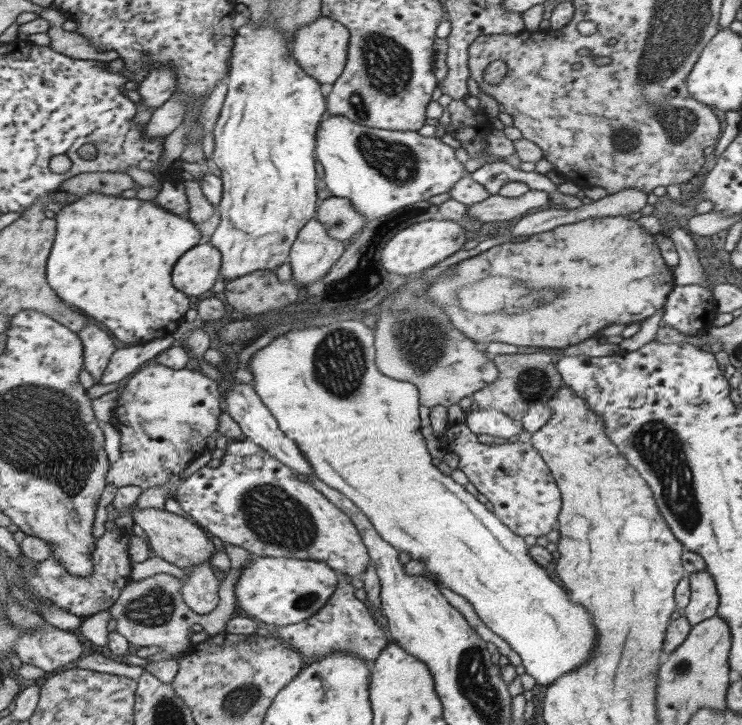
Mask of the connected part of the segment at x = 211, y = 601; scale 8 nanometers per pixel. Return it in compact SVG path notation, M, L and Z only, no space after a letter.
M199 563L183 568L185 578L181 580L181 598L183 602L199 616L211 612L218 603L221 585L213 575L210 563Z

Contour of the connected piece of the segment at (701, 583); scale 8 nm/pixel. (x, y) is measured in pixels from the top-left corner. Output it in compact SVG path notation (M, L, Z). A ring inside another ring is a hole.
M707 570L688 573L689 602L683 608L684 617L692 626L716 615L718 594L714 580Z

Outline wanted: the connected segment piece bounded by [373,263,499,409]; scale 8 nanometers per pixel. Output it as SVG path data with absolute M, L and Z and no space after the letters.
M455 263L432 278L413 275L410 282L388 294L377 305L379 313L373 328L375 366L389 378L412 383L418 391L419 405L428 409L457 404L462 398L471 397L473 392L494 382L499 374L493 361L477 349L476 342L461 335L451 325L446 311L431 299L425 299L425 290L437 278L449 276L453 266Z

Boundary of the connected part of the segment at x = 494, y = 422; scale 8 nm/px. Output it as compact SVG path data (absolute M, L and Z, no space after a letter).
M491 409L470 412L464 423L475 436L485 434L507 440L509 437L523 432L520 420L514 421L500 411Z

